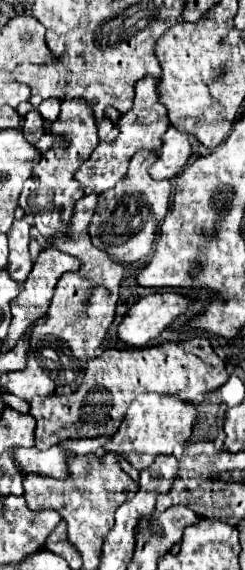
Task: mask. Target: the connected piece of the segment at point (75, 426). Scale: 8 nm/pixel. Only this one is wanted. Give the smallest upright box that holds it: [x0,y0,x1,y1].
[30,337,228,449]

